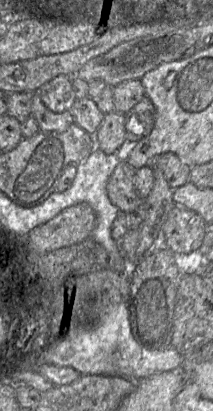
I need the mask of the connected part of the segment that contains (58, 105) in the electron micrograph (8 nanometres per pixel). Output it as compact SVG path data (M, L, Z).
M59 75L39 89L39 94L44 105L51 111L62 113L70 111L75 95L72 86L72 76Z

